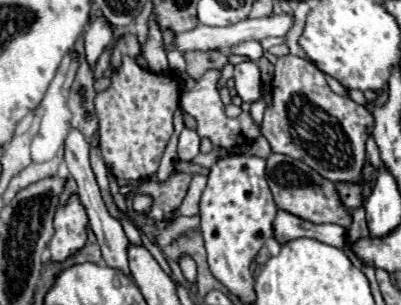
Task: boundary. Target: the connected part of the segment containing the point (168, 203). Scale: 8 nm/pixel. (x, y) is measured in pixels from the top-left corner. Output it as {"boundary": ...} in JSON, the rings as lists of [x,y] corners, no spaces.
{"boundary":[[[172,174],[168,178],[168,182],[164,182],[164,184],[160,184],[158,180],[148,180],[146,184],[140,184],[138,192],[154,196],[154,206],[152,206],[150,218],[162,220],[168,212],[176,210],[186,196],[190,180],[192,180],[190,174]]]}

